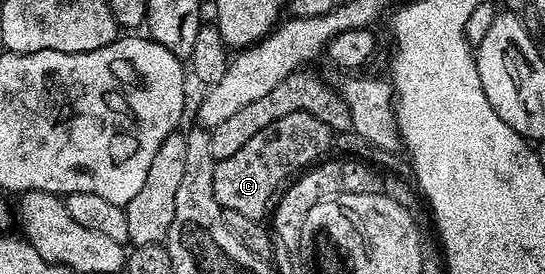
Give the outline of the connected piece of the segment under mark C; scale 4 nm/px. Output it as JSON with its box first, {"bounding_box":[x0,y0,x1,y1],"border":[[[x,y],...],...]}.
{"bounding_box":[213,111,331,220],"border":[[[304,111],[289,113],[273,121],[273,125],[265,125],[265,129],[245,141],[245,145],[241,145],[233,157],[216,162],[213,169],[213,193],[219,206],[234,209],[244,217],[266,220],[266,215],[268,218],[269,212],[279,202],[279,196],[283,194],[289,180],[328,154],[326,151],[331,147],[331,138],[331,127]]]}

